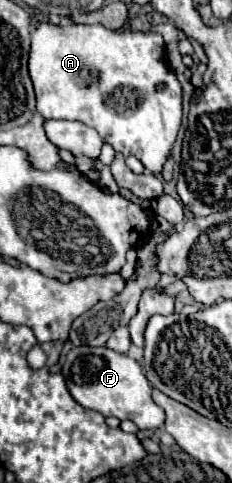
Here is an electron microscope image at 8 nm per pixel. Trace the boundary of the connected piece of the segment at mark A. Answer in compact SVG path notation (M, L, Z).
M64 17L59 25L41 23L31 33L29 75L37 97L37 111L45 119L81 121L121 151L125 157L135 155L147 171L159 175L171 153L181 125L181 85L175 73L165 65L165 43L159 33L111 31L99 24L76 24Z

